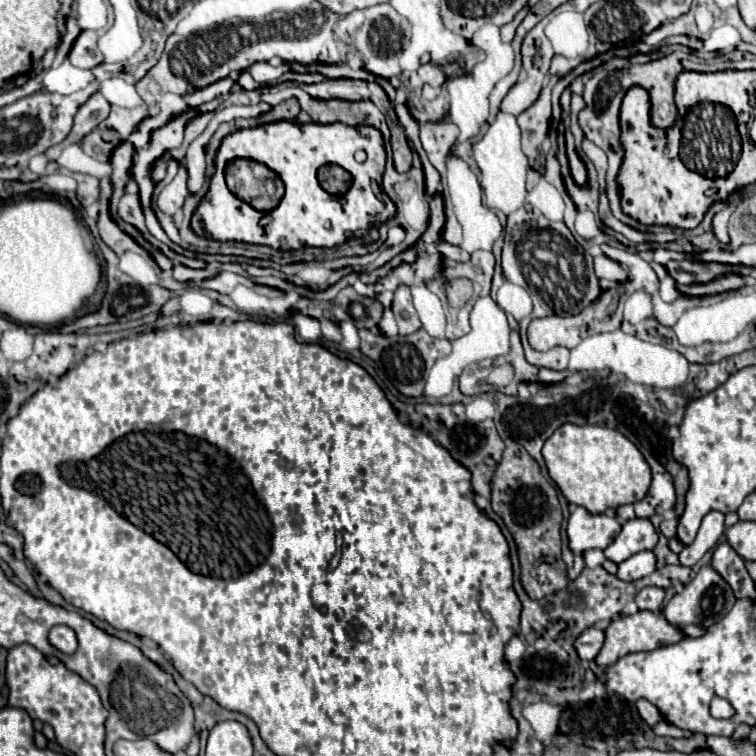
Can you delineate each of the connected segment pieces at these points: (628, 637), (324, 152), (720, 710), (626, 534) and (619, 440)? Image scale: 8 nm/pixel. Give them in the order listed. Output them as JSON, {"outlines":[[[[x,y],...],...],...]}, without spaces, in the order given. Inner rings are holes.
{"outlines":[[[[638,612],[634,616],[620,616],[620,618],[614,618],[608,628],[604,630],[606,634],[606,640],[604,640],[604,646],[602,650],[598,652],[598,656],[594,658],[594,662],[600,666],[600,668],[608,668],[612,664],[616,664],[618,658],[630,654],[630,652],[642,652],[642,650],[656,650],[660,646],[668,646],[668,644],[674,644],[682,638],[682,634],[678,632],[676,626],[668,624],[668,620],[664,620],[660,614],[654,614],[654,612]]],[[[274,122],[274,124],[262,124],[258,128],[248,128],[248,130],[238,130],[230,136],[226,136],[218,148],[216,154],[216,174],[210,180],[210,190],[198,204],[194,216],[192,216],[192,226],[196,228],[198,234],[214,238],[214,240],[236,240],[236,242],[248,242],[248,244],[264,244],[274,250],[298,250],[304,246],[312,248],[334,248],[342,246],[346,240],[366,236],[370,228],[378,228],[380,224],[392,220],[396,216],[396,206],[394,202],[386,196],[386,192],[380,188],[380,180],[384,174],[384,164],[386,164],[386,150],[384,150],[384,140],[380,130],[372,126],[346,126],[346,124],[296,124],[296,122]],[[358,150],[366,152],[364,162],[356,162],[354,154]],[[234,158],[250,158],[256,162],[262,162],[276,170],[278,176],[284,178],[286,184],[286,194],[280,200],[280,206],[274,208],[272,212],[258,212],[254,208],[246,208],[246,202],[237,198],[227,187],[225,181],[225,167],[228,160]],[[326,164],[338,164],[346,168],[352,174],[352,188],[346,192],[344,202],[340,202],[340,196],[330,196],[326,190],[322,190],[318,182],[318,168]]],[[[714,698],[710,710],[712,710],[714,718],[732,718],[736,714],[732,704],[728,704],[728,700],[724,700],[724,698]]],[[[636,518],[628,520],[616,540],[604,550],[604,556],[616,564],[628,560],[632,554],[644,552],[644,550],[654,550],[658,542],[658,534],[652,526],[650,520],[646,518]]],[[[574,426],[558,428],[542,448],[550,478],[570,504],[578,504],[592,514],[604,514],[608,508],[634,504],[648,494],[650,466],[640,450],[618,430],[604,426]]]]}

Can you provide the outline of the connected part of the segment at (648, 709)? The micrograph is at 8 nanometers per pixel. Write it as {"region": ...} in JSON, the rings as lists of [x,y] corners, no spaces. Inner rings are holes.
{"region":[[[638,700],[638,702],[635,703],[635,706],[638,706],[640,716],[642,716],[650,726],[654,726],[656,722],[660,722],[660,720],[662,720],[660,710],[658,710],[652,702],[648,702],[648,700]]]}

